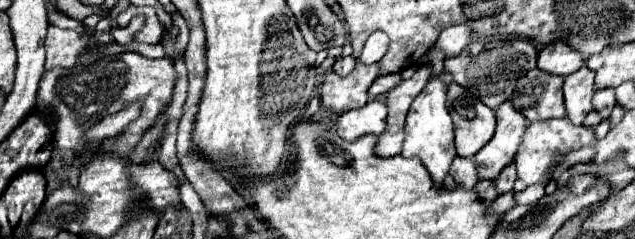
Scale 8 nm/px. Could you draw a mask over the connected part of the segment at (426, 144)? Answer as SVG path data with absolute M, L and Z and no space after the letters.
M431 78L427 88L413 100L409 112L407 112L407 122L405 122L405 139L402 146L401 155L417 154L431 174L435 186L443 184L443 178L449 172L449 166L455 158L455 146L453 146L453 122L445 106L445 92L447 86L439 78Z

